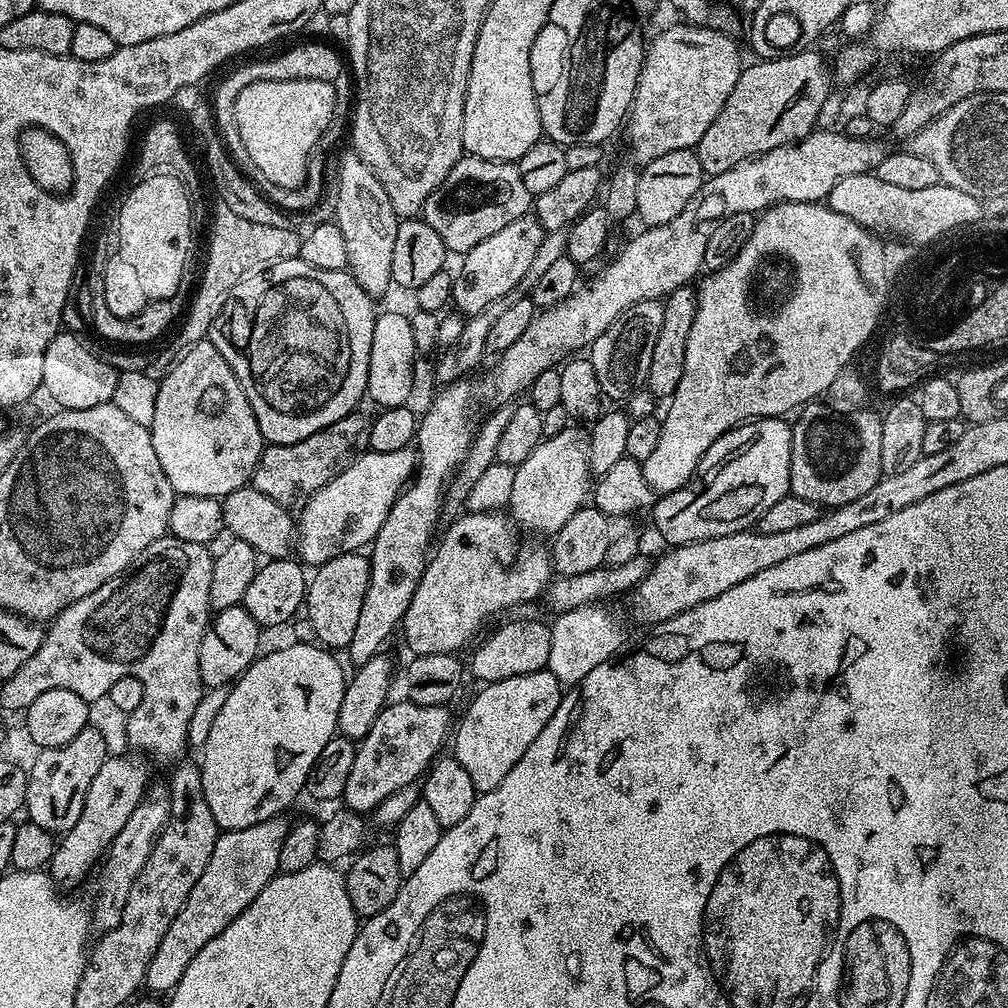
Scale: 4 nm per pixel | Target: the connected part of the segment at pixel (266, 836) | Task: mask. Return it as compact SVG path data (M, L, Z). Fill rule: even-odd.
M285 815L275 816L255 826L243 827L242 830L223 831L217 838L214 851L206 869L198 882L190 890L190 897L184 903L178 917L170 924L161 945L150 960L144 986L154 994L171 993L186 967L207 942L217 937L262 892L266 885L279 873L278 857L291 825Z

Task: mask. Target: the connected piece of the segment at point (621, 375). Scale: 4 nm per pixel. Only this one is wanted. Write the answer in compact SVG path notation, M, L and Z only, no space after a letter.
M643 300L630 306L590 346L594 374L598 374L601 393L612 400L627 401L629 396L645 387L650 374L650 358L658 330L662 330L664 306L658 300Z

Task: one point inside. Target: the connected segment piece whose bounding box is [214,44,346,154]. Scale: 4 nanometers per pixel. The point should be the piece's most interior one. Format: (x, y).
(320, 62)

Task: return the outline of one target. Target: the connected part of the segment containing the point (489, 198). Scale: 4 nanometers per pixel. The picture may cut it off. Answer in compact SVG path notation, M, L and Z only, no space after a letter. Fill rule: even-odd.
M467 154L446 174L442 186L426 198L422 218L442 238L449 253L463 254L478 242L486 242L490 234L498 234L502 226L510 226L518 218L529 215L534 197L522 183L522 174L515 163L506 160L483 160Z

